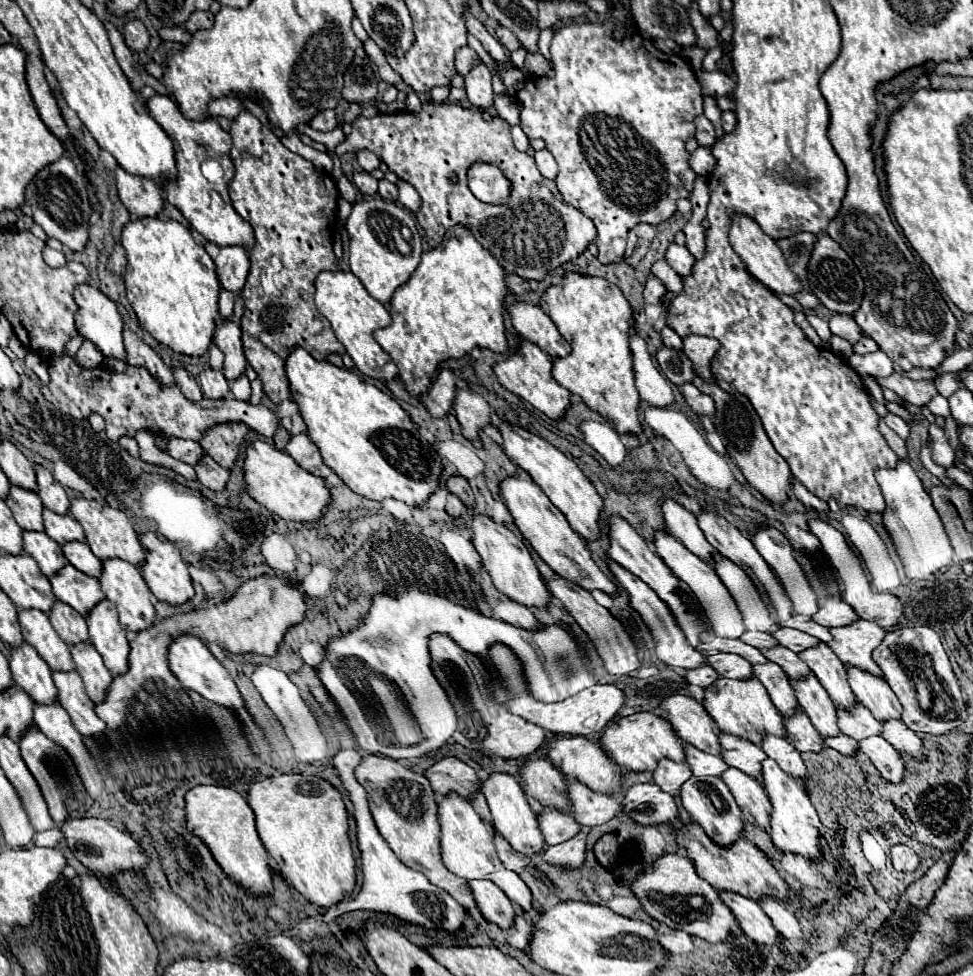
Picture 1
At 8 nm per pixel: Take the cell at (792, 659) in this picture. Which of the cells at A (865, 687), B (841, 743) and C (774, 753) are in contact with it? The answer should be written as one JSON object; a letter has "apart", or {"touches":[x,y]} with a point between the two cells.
{"A":"apart","B":"apart","C":"apart"}

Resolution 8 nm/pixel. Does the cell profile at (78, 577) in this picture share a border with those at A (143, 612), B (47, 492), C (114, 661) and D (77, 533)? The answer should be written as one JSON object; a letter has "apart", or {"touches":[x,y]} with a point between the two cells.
{"A":{"touches":[101,588]},"B":"apart","C":{"touches":[94,606]},"D":"apart"}

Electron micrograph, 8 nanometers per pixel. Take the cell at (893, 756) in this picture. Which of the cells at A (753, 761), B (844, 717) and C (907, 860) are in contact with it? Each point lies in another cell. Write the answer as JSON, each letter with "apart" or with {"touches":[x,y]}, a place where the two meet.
{"A":"apart","B":{"touches":[869,736]},"C":"apart"}

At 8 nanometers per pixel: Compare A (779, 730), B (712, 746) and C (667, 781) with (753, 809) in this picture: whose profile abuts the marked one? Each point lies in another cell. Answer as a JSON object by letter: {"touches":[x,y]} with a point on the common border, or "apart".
{"A":"apart","B":"apart","C":"apart"}

